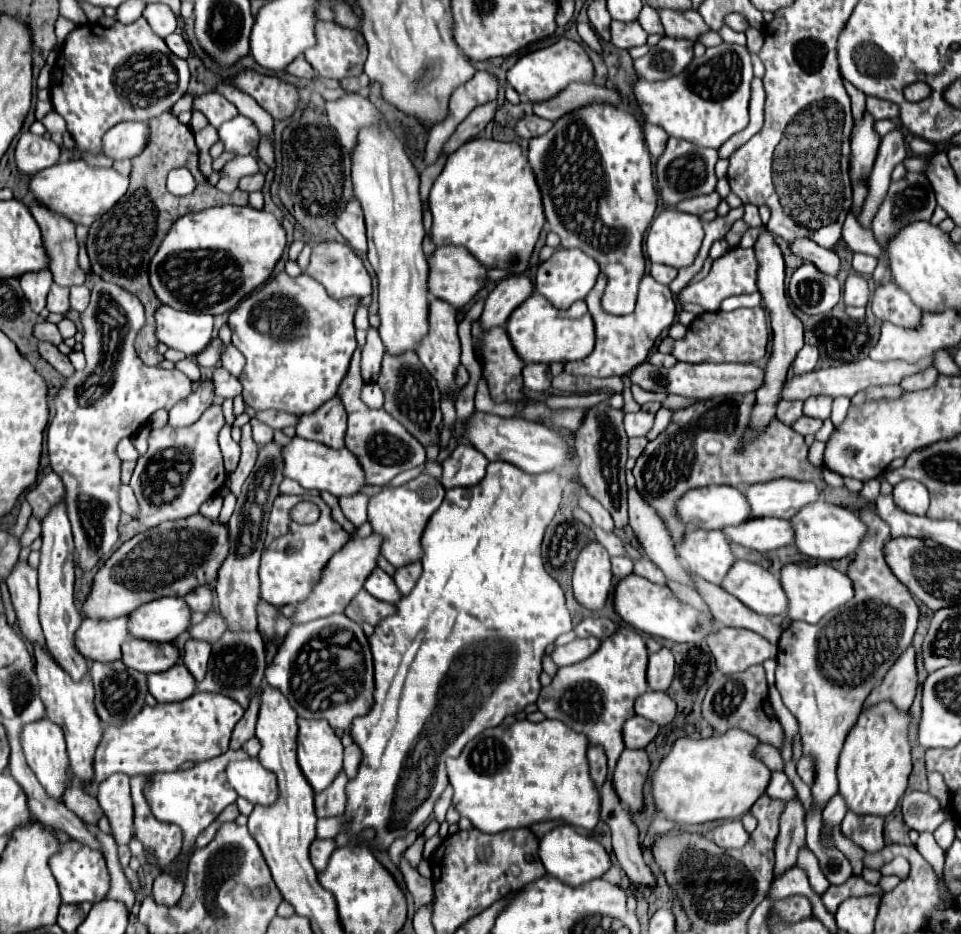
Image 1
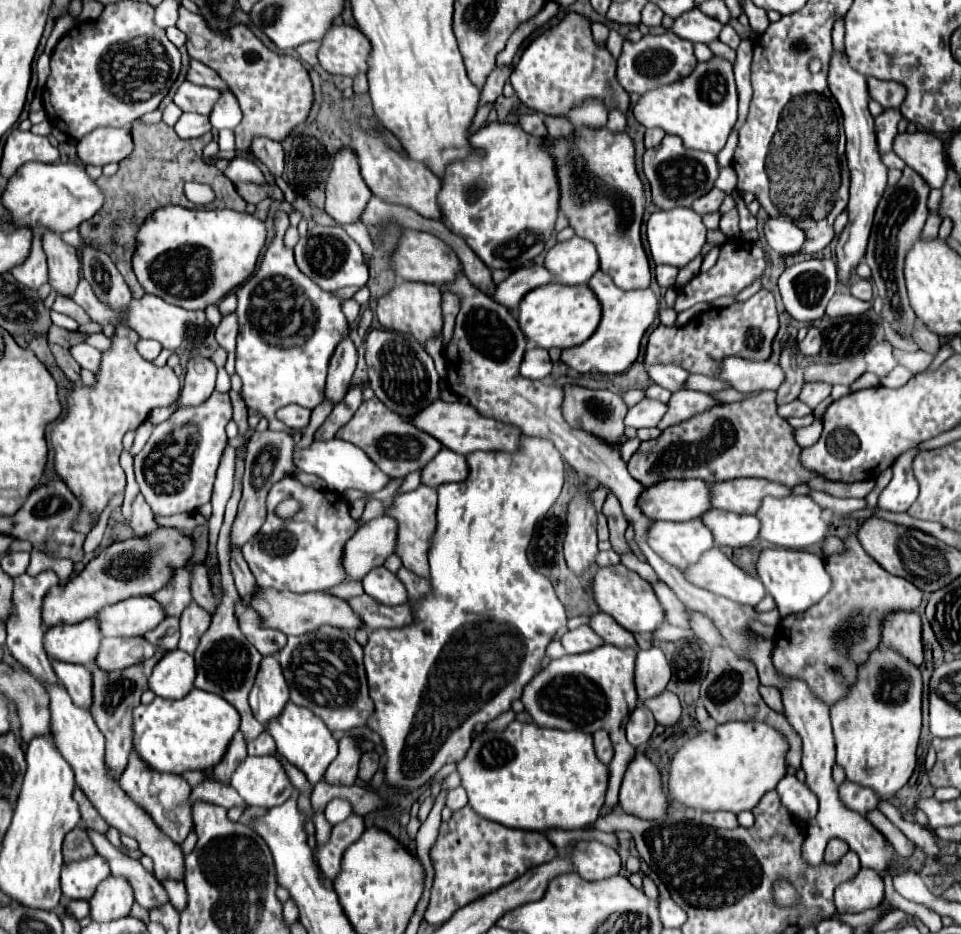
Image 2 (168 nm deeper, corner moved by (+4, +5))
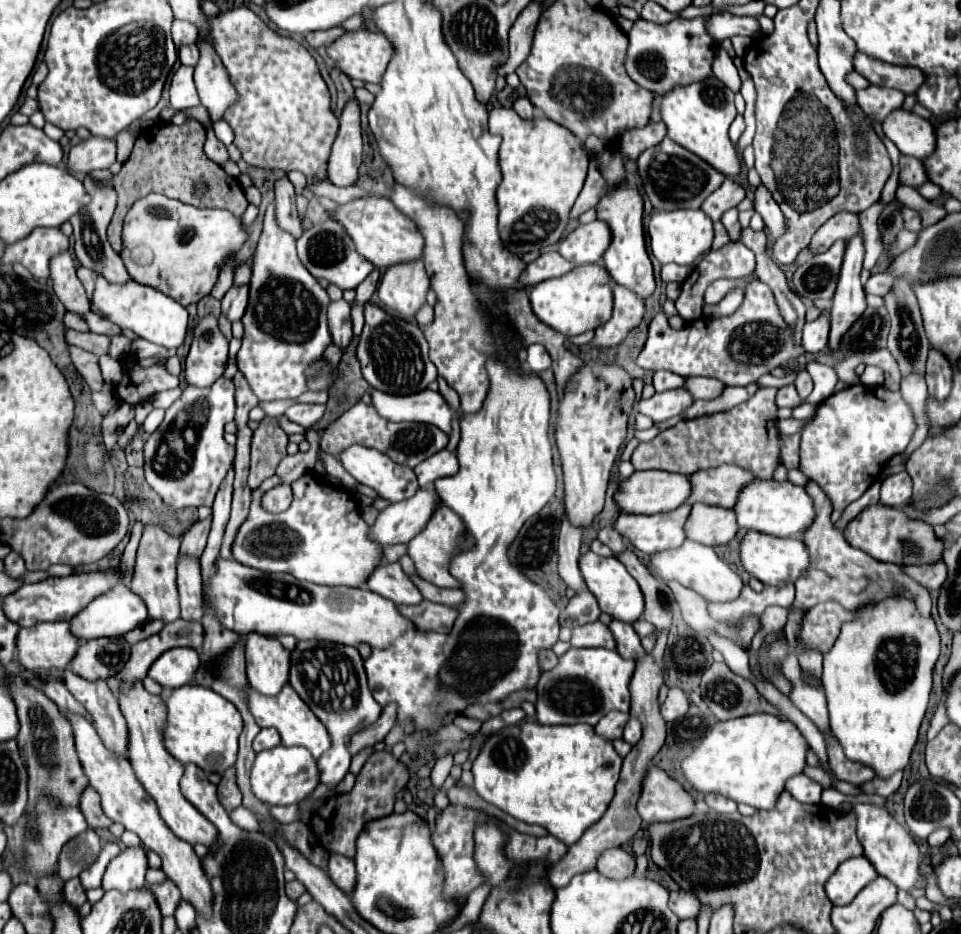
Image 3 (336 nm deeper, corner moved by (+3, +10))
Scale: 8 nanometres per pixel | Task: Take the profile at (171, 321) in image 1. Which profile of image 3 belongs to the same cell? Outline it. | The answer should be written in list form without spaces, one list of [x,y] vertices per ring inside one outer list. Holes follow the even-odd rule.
[[[78,267],[76,275],[86,289],[92,309],[96,313],[106,315],[106,319],[116,323],[120,329],[130,329],[138,337],[162,345],[166,349],[178,349],[184,343],[186,327],[188,327],[188,311],[178,301],[170,299],[168,295],[164,295],[154,287],[146,287],[136,281],[128,281],[126,285],[110,285],[102,275],[86,267]]]

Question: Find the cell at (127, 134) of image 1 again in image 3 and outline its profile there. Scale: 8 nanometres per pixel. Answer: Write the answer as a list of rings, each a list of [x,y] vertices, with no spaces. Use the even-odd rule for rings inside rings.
[[[90,135],[86,141],[80,141],[70,149],[66,167],[76,175],[88,175],[94,169],[108,169],[114,161],[116,161],[116,141],[106,139],[106,137],[98,137],[98,135]]]

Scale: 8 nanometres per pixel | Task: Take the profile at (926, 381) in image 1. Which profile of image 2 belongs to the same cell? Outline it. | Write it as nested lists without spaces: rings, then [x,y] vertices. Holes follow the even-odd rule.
[[[897,366],[897,368],[893,368],[885,378],[881,378],[881,386],[885,386],[885,388],[899,388],[899,386],[905,384],[911,376],[913,376],[913,374],[911,374],[907,368]]]

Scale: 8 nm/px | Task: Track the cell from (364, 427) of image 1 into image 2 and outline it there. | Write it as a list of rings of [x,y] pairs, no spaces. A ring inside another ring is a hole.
[[[377,398],[363,400],[359,410],[353,414],[353,418],[345,426],[339,428],[335,438],[359,446],[391,478],[405,478],[407,474],[421,470],[443,448],[441,442],[437,442],[433,436],[421,432],[419,428],[415,428],[401,416],[393,414]]]

